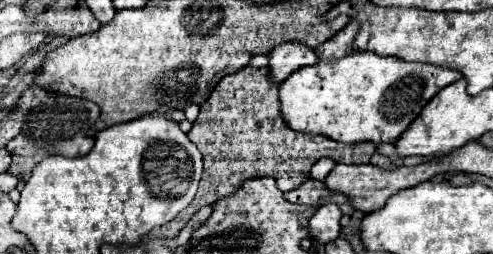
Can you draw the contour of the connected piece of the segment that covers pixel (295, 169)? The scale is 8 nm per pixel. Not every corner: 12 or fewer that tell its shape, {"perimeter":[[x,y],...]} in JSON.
{"perimeter":[[267,54],[225,76],[187,136],[203,154],[201,206],[271,176],[281,192],[319,158],[367,164],[373,142],[291,130]]}

